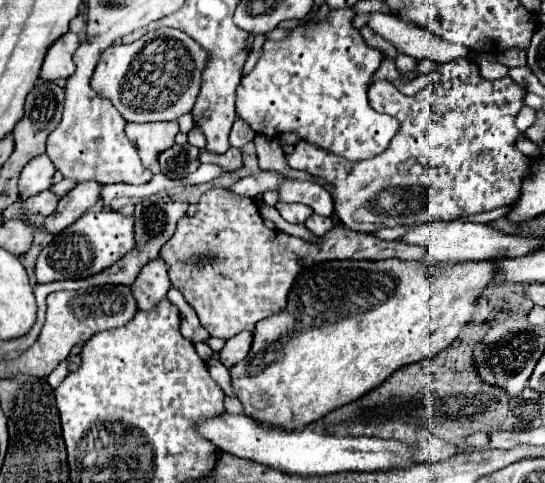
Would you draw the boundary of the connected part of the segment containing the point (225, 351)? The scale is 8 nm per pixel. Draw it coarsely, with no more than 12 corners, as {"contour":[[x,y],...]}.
{"contour":[[252,332],[226,342],[220,362],[226,368],[242,362],[252,348]]}

